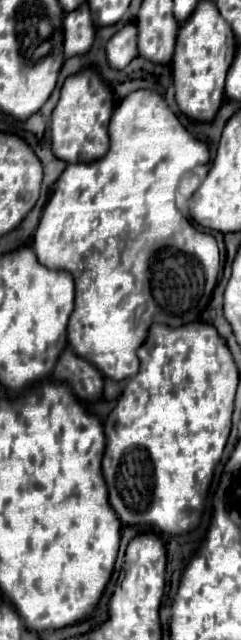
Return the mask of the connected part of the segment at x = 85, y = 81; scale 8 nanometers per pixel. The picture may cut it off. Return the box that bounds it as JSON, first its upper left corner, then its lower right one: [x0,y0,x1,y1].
[52,68,114,164]

